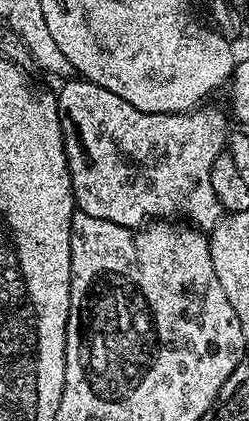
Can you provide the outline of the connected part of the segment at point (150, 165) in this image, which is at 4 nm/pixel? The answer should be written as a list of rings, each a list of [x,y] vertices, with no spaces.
[[[86,80],[74,81],[65,83],[60,90],[57,90],[57,97],[59,100],[59,119],[63,125],[63,143],[67,153],[69,174],[73,180],[76,207],[82,213],[89,216],[97,216],[97,220],[109,220],[113,224],[121,224],[132,228],[142,227],[152,220],[170,219],[172,216],[175,216],[171,214],[177,213],[178,210],[183,210],[184,216],[187,217],[184,219],[190,225],[204,232],[209,232],[214,228],[219,223],[219,219],[224,217],[225,211],[222,204],[217,200],[217,196],[213,196],[213,184],[211,183],[209,172],[213,172],[213,160],[217,160],[217,156],[224,153],[229,137],[229,129],[227,130],[228,115],[224,111],[223,115],[217,107],[207,106],[208,104],[200,105],[194,110],[188,110],[181,114],[150,114],[149,112],[141,112],[137,108],[133,108],[133,104],[121,100],[121,96],[117,96],[117,92],[109,92],[109,88],[101,88],[97,84]]]

